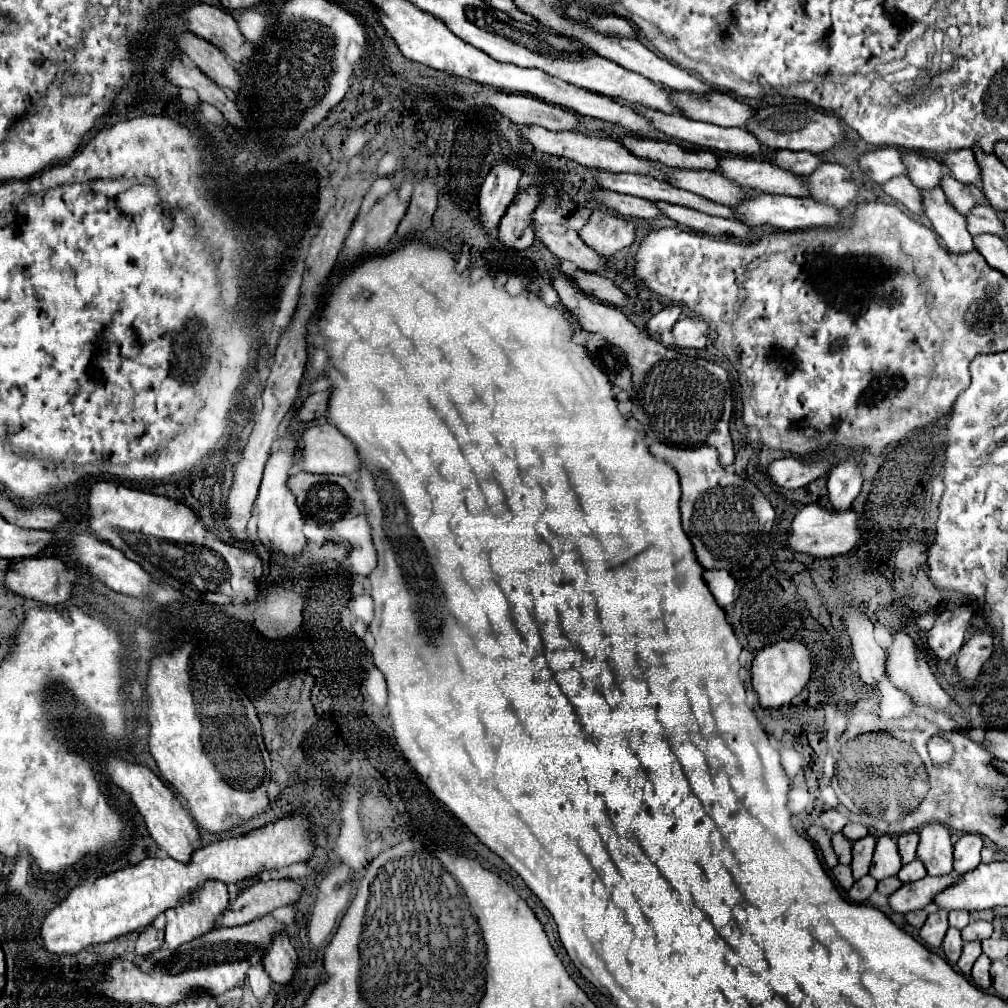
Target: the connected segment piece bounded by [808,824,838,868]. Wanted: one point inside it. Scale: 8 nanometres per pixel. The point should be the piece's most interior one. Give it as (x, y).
(817, 833)

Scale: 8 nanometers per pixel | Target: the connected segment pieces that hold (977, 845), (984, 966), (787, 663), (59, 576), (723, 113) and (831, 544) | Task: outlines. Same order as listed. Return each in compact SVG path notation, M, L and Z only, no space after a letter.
M964 834L954 844L954 870L958 874L966 874L980 864L980 850L984 840L978 834Z
M982 954L974 962L974 968L972 968L972 980L976 982L976 986L980 986L984 990L990 986L990 964L992 964L992 960L986 954Z
M782 640L762 648L752 662L752 686L762 708L780 708L798 696L812 678L814 656L802 640Z
M34 556L34 558L24 558L24 560L12 562L10 570L6 572L4 586L18 596L32 598L32 600L38 600L48 606L56 606L70 598L76 580L78 580L76 572L72 568L68 568L62 560L52 558L52 556Z
M672 90L678 106L682 108L684 116L700 122L710 122L716 126L738 126L748 128L748 118L756 114L756 110L744 102L738 102L722 92L696 96L690 92L676 92Z
M808 504L794 518L790 526L790 538L786 540L786 548L790 552L806 552L816 558L830 558L854 550L862 542L862 538L864 532L860 526L860 516L854 510L840 512L822 508L820 504Z

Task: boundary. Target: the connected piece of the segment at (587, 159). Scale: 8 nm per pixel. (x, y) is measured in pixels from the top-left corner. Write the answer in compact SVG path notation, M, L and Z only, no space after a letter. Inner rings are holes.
M518 126L518 130L540 152L566 156L570 160L576 160L582 166L588 166L588 168L600 168L600 170L608 170L608 172L614 172L614 174L634 172L634 174L646 174L646 176L654 176L654 178L664 178L664 174L666 174L664 166L660 166L652 160L644 160L640 156L630 154L628 148L624 148L620 142L616 142L612 138L580 134L580 132L550 132L550 130L544 130L540 126Z

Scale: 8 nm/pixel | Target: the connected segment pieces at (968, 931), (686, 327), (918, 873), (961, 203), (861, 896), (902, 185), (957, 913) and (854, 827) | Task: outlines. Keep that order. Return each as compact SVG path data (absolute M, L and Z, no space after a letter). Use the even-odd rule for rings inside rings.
M976 920L976 922L970 922L964 930L962 930L962 938L966 942L970 940L984 940L984 938L990 938L992 934L992 924L990 922L984 922L984 920ZM972 936L984 936L984 938L972 938Z
M682 318L672 330L676 346L680 348L706 348L708 344L708 324L702 318Z
M916 858L912 864L904 864L902 868L900 868L900 872L898 872L898 878L904 882L904 884L908 884L908 882L916 882L916 880L920 880L920 878L924 878L928 872L926 872L926 868L924 868L924 864Z
M944 176L942 178L942 190L948 196L950 204L960 212L960 214L968 214L974 206L984 202L984 192L978 186L970 186L970 184L962 184L952 176Z
M864 876L864 878L860 878L860 880L854 882L854 886L848 890L848 896L850 896L854 902L864 904L864 902L870 898L870 894L876 890L876 884L878 884L878 882L876 882L872 876Z
M902 176L902 178L892 178L890 182L882 184L884 192L888 196L892 196L894 200L902 202L910 212L914 214L924 214L924 204L922 204L922 192L920 188L916 188L908 176Z
M950 910L950 916L948 916L950 926L962 930L962 928L968 924L968 916L970 916L970 914L964 912L964 910Z
M846 824L846 826L844 826L844 830L842 830L842 834L854 842L854 840L864 838L864 836L868 834L868 828L866 828L866 826L862 826L862 824Z

